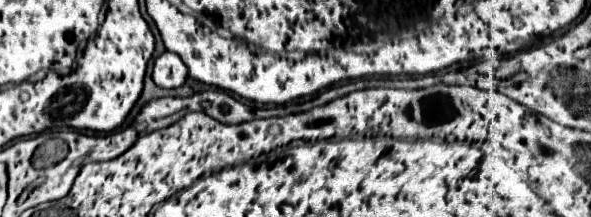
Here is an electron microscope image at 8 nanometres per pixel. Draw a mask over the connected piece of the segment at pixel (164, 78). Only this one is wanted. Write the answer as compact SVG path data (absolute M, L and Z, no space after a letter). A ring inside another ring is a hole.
M163 52L155 60L153 82L159 88L179 88L187 80L187 66L173 52Z

